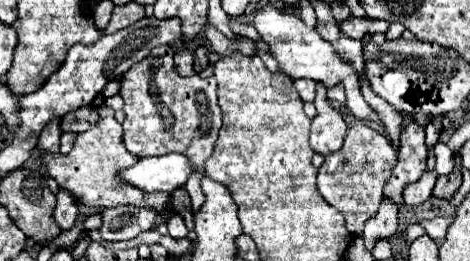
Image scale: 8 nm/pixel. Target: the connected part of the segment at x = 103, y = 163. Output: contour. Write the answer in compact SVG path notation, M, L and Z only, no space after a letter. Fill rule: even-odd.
M100 106L100 122L90 128L88 132L78 134L74 148L68 154L52 154L52 152L40 152L40 162L46 168L46 172L58 182L60 188L72 192L72 196L88 206L88 208L114 208L122 204L136 204L136 206L154 206L158 212L162 212L166 200L170 194L166 192L138 192L138 188L132 188L130 184L120 184L116 180L116 172L120 168L132 166L138 158L126 152L126 146L122 142L122 124L116 122L114 110Z

